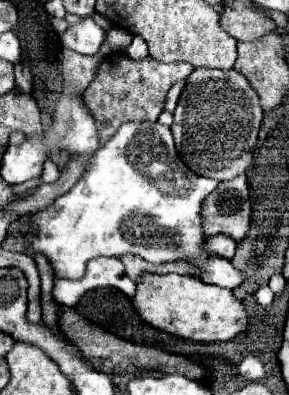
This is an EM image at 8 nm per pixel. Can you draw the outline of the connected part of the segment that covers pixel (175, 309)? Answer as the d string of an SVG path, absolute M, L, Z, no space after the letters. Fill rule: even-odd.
M143 273L137 281L135 299L131 299L131 303L145 323L189 341L229 341L237 333L245 331L249 323L243 303L237 301L229 289L207 285L189 275Z

